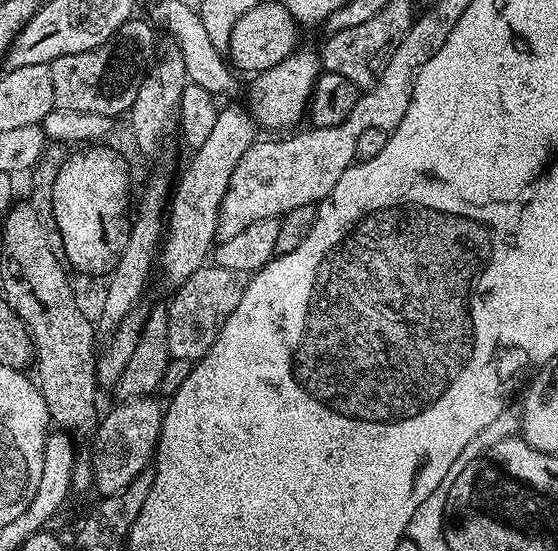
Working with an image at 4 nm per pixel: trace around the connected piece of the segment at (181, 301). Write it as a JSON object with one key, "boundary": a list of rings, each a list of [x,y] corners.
{"boundary":[[[206,265],[191,273],[187,281],[183,281],[176,288],[173,295],[173,304],[168,304],[169,317],[169,354],[172,358],[187,358],[192,361],[202,359],[211,345],[215,345],[217,335],[221,331],[221,324],[231,317],[235,305],[239,305],[243,283],[238,272],[228,271],[216,265]]]}

